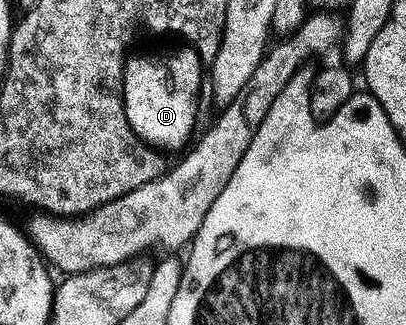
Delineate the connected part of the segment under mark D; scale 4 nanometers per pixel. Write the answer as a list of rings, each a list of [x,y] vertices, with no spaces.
[[[180,48],[184,49],[168,53],[165,57],[129,56],[124,67],[124,110],[128,122],[137,137],[157,151],[182,148],[191,139],[196,129],[196,116],[200,113],[200,88],[206,85],[206,67],[195,49]]]

